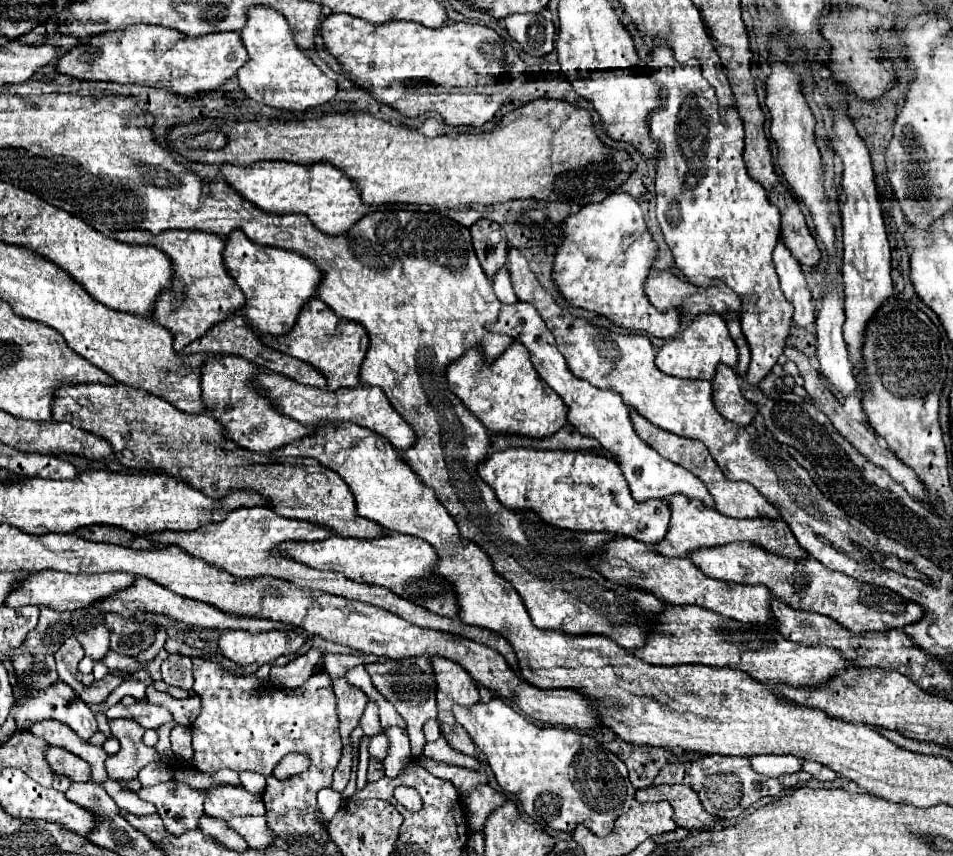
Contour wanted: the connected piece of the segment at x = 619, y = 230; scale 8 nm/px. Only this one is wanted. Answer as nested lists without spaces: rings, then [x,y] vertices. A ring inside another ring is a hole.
[[[618,191],[608,195],[602,203],[586,205],[578,213],[568,215],[562,221],[562,243],[558,245],[554,255],[552,279],[556,283],[558,293],[572,307],[588,309],[600,317],[610,319],[614,325],[622,329],[646,331],[648,335],[670,339],[678,331],[678,323],[680,323],[678,311],[672,309],[670,313],[658,313],[644,295],[644,281],[652,269],[654,259],[656,259],[656,243],[646,229],[640,205],[636,203],[634,197]]]

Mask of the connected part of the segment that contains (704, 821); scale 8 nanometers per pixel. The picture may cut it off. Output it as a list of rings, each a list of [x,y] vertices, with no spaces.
[[[658,785],[636,791],[636,801],[668,801],[674,809],[674,823],[684,829],[708,829],[718,817],[704,811],[698,795],[688,785]]]

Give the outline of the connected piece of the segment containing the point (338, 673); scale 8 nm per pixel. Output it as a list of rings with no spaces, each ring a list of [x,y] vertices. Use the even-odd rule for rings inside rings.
[[[326,653],[326,655],[322,657],[322,661],[324,661],[324,669],[330,673],[332,679],[344,677],[344,673],[346,673],[346,655]]]

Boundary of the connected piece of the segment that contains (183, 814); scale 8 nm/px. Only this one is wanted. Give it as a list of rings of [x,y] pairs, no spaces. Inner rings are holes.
[[[180,781],[158,783],[154,787],[142,787],[140,799],[146,799],[158,807],[158,815],[170,835],[182,835],[198,827],[198,819],[204,815],[204,793],[182,785]]]

